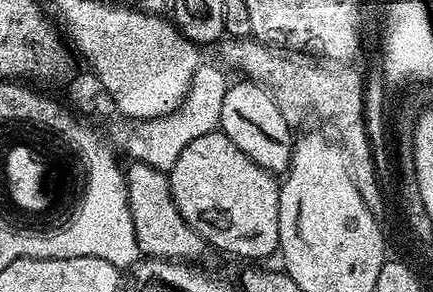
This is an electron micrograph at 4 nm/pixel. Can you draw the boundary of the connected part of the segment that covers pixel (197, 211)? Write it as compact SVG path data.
M213 131L201 138L193 138L177 162L169 170L171 197L185 222L197 230L201 239L212 249L220 248L231 256L240 256L243 262L263 262L266 256L279 251L279 184L272 173L253 162L221 131Z

